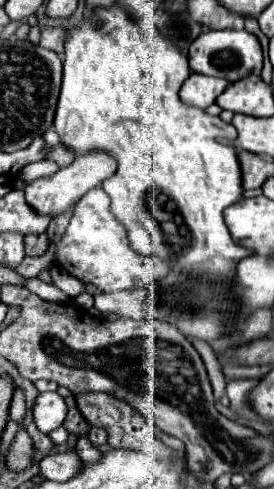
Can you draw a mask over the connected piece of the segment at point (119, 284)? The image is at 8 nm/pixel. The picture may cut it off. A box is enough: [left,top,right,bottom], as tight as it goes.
[55,188,169,292]

